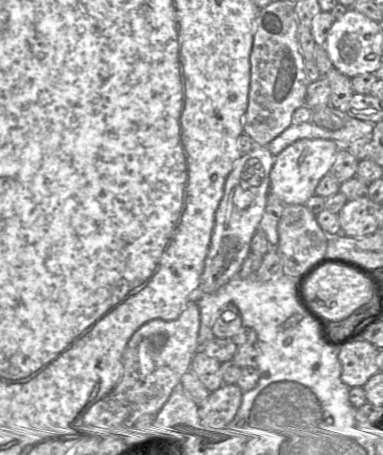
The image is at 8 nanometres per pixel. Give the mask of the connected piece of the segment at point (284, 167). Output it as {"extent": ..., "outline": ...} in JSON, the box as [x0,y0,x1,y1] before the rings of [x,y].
{"extent":[270,139,343,206],"outline":[[[302,139],[294,142],[275,156],[274,164],[270,172],[270,196],[279,199],[285,206],[293,204],[304,204],[309,198],[315,195],[315,189],[330,169],[336,156],[343,146],[329,139]]]}

